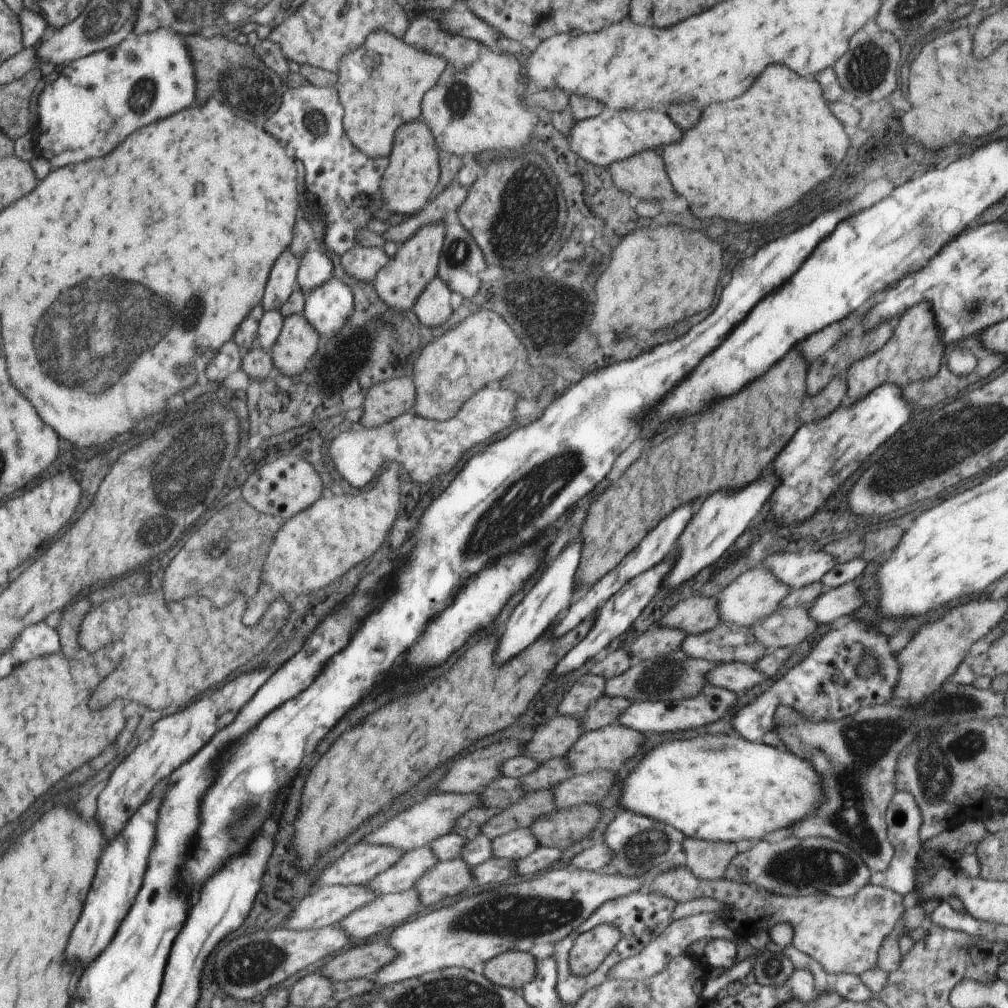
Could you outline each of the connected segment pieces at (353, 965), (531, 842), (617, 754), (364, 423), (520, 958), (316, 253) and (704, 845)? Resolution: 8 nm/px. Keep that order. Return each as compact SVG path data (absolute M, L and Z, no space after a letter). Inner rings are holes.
M374 941L374 944L364 944L338 954L317 972L331 981L346 982L350 979L375 978L377 972L390 964L398 953L389 943Z
M530 828L518 829L503 834L492 840L493 856L519 861L532 854L538 847L537 838L532 835Z
M620 724L608 725L595 731L584 732L569 750L566 758L571 762L576 775L595 770L617 771L638 752L642 744L644 744L644 733Z
M413 377L393 378L374 385L366 400L359 403L364 410L358 426L371 429L410 413L417 394Z
M508 951L486 961L481 972L494 984L520 990L537 977L535 960L526 951Z
M312 245L303 254L297 272L298 288L304 296L315 288L322 286L333 277L332 261L318 246Z
M686 837L683 849L688 860L688 867L704 880L724 878L726 867L737 855L736 843L705 841Z

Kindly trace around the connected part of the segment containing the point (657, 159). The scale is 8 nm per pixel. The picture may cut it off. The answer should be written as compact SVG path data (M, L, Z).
M652 149L612 163L608 171L613 183L627 195L633 194L646 203L674 200L663 158Z

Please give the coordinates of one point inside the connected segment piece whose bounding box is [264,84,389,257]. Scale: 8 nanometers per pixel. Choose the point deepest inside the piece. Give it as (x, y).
(309, 121)

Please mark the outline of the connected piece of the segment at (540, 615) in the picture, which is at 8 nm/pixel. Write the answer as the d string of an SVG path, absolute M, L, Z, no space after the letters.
M580 542L576 544L567 544L561 554L552 562L552 565L540 576L540 580L534 584L534 587L528 592L524 599L516 606L512 616L506 622L504 634L498 640L498 648L494 652L494 664L502 666L510 658L518 656L524 648L535 643L542 636L546 635L562 616L566 616L568 609L574 603L577 596L573 586L574 577L578 570L582 546Z

